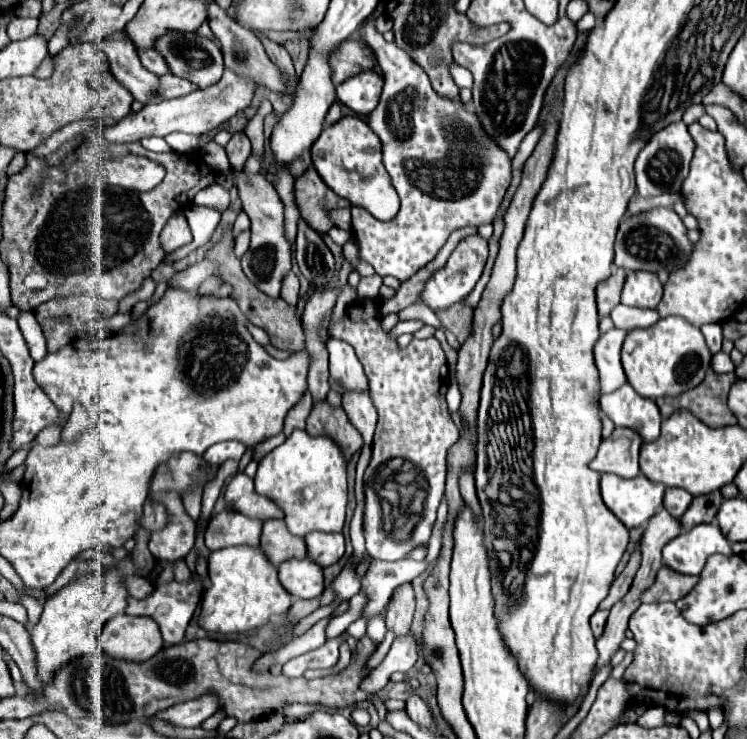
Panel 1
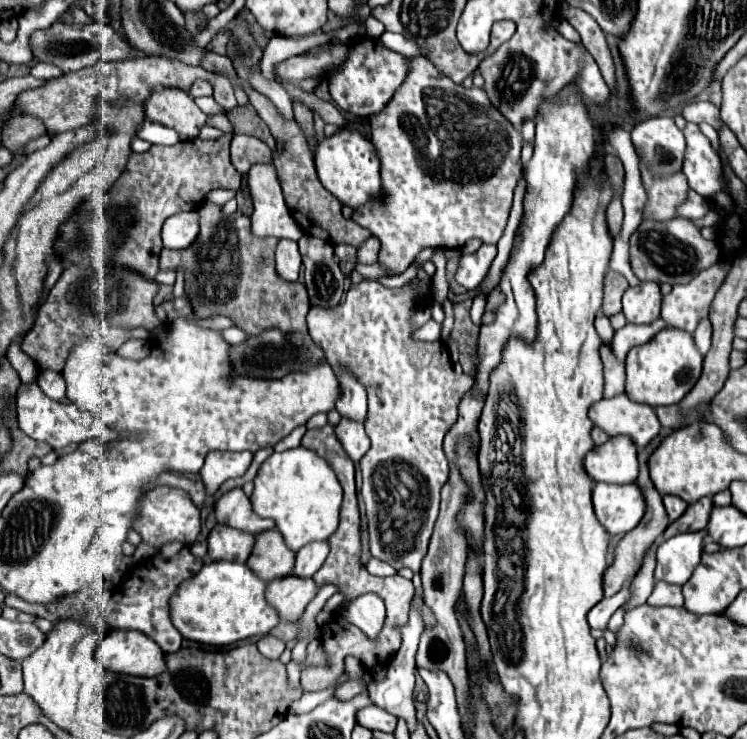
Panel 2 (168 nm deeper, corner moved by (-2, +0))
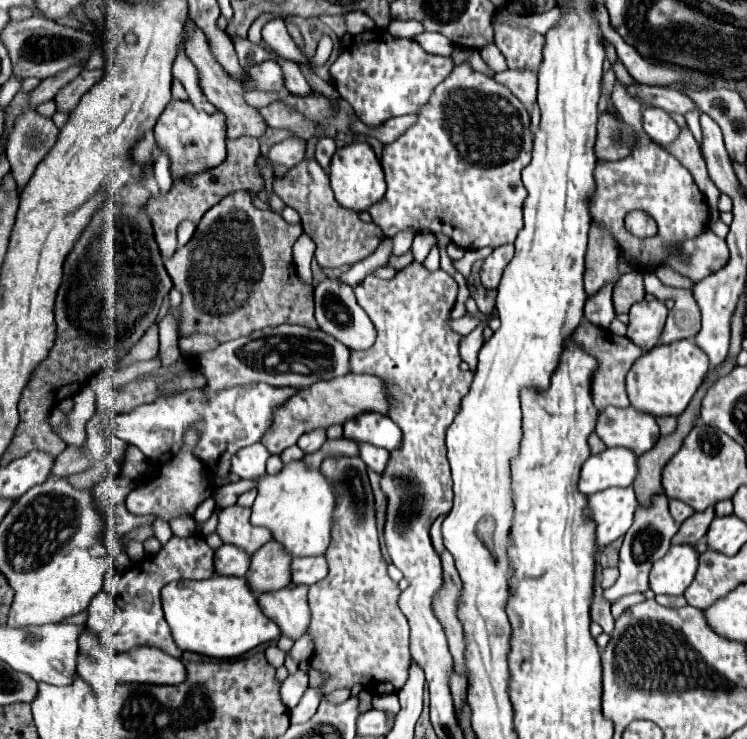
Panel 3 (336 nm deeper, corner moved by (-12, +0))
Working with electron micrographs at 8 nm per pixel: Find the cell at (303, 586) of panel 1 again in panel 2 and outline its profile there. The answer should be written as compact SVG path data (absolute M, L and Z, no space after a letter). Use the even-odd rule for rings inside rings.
M286 575L268 583L270 603L278 609L282 621L294 623L306 609L306 605L318 595L320 587L312 577Z

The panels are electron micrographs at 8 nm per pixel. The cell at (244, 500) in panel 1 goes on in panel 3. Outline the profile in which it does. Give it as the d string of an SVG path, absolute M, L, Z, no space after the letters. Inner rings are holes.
M238 505L226 507L218 513L216 533L220 535L220 539L224 543L236 545L250 555L272 539L268 529L252 527L250 525L250 509L244 509Z

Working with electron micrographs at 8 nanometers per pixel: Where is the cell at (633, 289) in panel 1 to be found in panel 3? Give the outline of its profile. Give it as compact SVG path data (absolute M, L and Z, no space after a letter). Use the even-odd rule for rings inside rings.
M640 301L630 309L630 323L626 337L638 345L642 351L650 351L660 343L660 333L664 329L668 309L662 301Z

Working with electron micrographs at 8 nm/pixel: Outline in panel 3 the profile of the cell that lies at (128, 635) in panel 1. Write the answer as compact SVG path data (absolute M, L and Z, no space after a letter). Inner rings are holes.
M132 649L132 653L122 653L120 657L112 657L110 661L112 677L116 683L150 683L150 685L180 685L186 679L186 667L180 659L168 657L166 653L160 653L160 649Z

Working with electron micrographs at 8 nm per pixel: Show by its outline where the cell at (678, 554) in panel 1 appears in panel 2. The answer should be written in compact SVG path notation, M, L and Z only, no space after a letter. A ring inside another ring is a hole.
M694 531L662 541L658 547L656 579L674 585L684 585L700 563L706 535L706 531Z

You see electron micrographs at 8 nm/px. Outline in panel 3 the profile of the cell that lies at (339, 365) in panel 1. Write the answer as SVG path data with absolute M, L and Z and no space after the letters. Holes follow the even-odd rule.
M366 413L356 417L354 421L344 423L344 437L358 443L370 443L374 447L382 447L386 451L400 449L402 445L400 427L392 419L378 413Z

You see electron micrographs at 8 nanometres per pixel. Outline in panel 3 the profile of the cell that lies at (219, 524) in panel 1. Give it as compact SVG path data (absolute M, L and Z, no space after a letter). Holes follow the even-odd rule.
M222 545L214 551L214 573L226 577L244 577L250 567L250 555L234 545Z

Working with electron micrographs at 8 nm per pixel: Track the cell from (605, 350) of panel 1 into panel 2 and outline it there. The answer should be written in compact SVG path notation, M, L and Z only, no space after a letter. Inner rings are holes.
M662 319L652 321L652 323L648 323L648 325L624 325L622 329L618 329L618 331L614 333L614 339L612 339L612 343L610 343L610 349L612 349L612 353L614 353L620 361L624 361L626 353L628 353L632 347L650 341L650 339L652 339L660 329L664 329L664 327L666 327L666 323L664 323Z

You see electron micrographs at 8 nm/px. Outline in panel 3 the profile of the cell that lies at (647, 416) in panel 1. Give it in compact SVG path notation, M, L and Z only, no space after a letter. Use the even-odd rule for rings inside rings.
M632 407L604 409L598 415L596 433L606 443L606 447L626 447L636 455L652 449L660 437L656 419Z

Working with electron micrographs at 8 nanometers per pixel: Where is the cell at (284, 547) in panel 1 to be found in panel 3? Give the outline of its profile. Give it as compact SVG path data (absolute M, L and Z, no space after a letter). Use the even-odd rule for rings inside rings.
M276 541L264 543L250 559L250 569L248 569L248 585L250 589L260 595L266 591L276 591L282 589L284 585L290 583L290 561L288 553L276 545Z

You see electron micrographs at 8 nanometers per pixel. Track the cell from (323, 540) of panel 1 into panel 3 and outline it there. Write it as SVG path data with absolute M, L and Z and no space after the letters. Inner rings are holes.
M306 557L292 559L292 583L294 585L314 585L324 579L328 573L328 565L324 557Z

